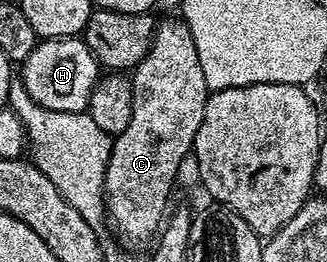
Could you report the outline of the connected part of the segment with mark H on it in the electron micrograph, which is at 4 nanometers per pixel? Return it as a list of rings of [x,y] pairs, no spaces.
[[[81,36],[46,38],[38,41],[31,56],[27,56],[27,60],[20,63],[19,66],[19,80],[27,88],[27,92],[35,100],[35,104],[55,112],[71,112],[72,114],[83,114],[88,111],[91,92],[97,87],[97,79],[102,77],[102,74],[102,67],[97,65],[91,48],[87,48],[85,39]]]

